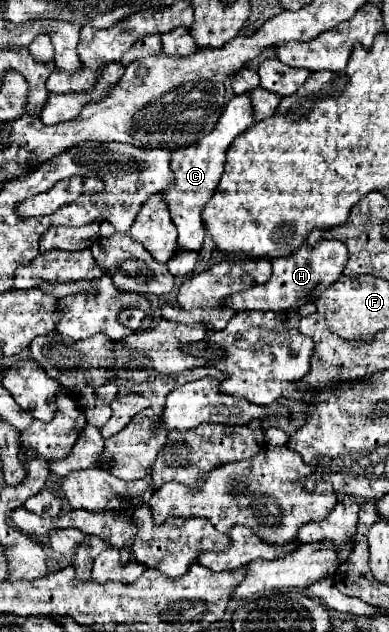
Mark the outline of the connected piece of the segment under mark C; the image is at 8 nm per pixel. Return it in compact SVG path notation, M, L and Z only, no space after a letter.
M248 93L236 95L228 107L224 109L216 129L200 139L196 145L184 147L184 149L174 149L170 157L170 169L174 173L174 183L168 185L168 189L162 191L164 201L168 203L172 221L178 229L178 245L176 251L202 251L202 241L204 241L204 221L202 221L202 209L210 201L212 193L216 191L216 185L220 181L220 175L224 171L224 161L226 161L226 149L230 143L244 133L248 127L252 127L254 117L252 117L252 107L250 107L250 97Z

